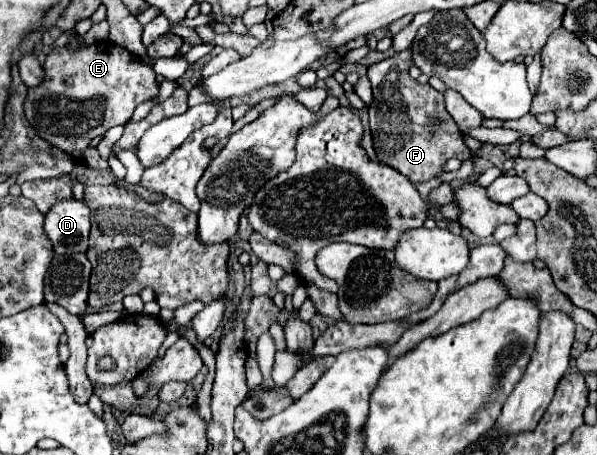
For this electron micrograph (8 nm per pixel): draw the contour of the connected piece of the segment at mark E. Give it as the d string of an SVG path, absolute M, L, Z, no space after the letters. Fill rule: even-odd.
M99 41L99 43L87 45L87 47L79 47L79 49L55 47L47 55L43 69L45 69L45 77L43 77L41 87L27 89L27 99L23 105L25 117L41 139L49 141L53 147L57 147L69 155L81 155L89 147L93 137L105 135L105 131L115 125L127 123L127 119L131 119L131 115L139 103L151 101L159 95L155 71L149 65L143 65L127 49L113 45L111 41Z

